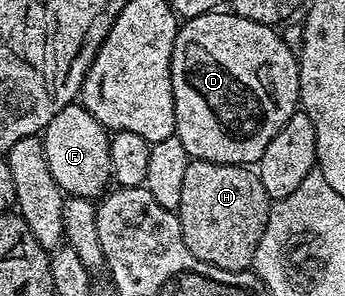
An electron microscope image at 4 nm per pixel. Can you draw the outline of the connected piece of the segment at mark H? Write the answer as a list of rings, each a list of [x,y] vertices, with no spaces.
[[[190,160],[187,172],[183,174],[183,195],[175,212],[181,224],[183,243],[187,243],[195,259],[203,259],[203,263],[211,263],[227,271],[239,271],[252,266],[259,239],[263,239],[263,231],[269,222],[270,208],[271,198],[263,187],[260,172],[243,165]]]

